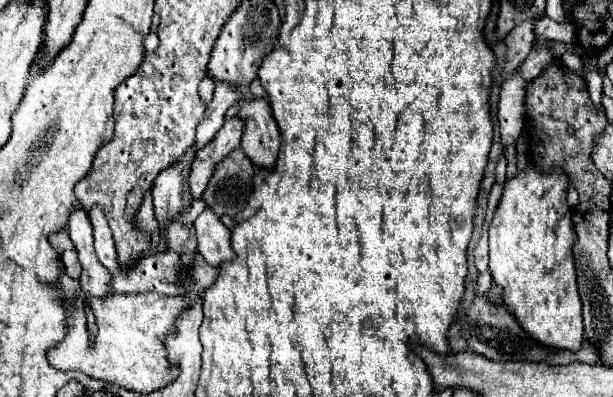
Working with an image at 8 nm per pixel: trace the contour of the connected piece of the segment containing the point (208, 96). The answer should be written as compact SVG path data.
M208 75L204 83L200 83L200 99L204 101L204 105L208 105L212 101L214 95L214 79Z

